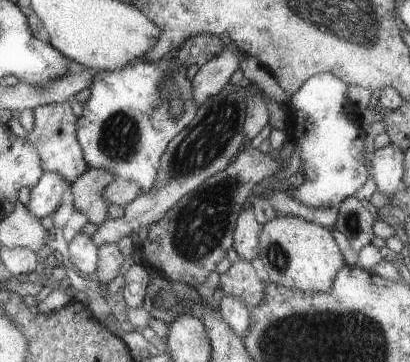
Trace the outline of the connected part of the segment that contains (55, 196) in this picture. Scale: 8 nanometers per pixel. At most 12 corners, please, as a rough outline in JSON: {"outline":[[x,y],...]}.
{"outline":[[44,172],[25,205],[37,218],[55,212],[71,183]]}

